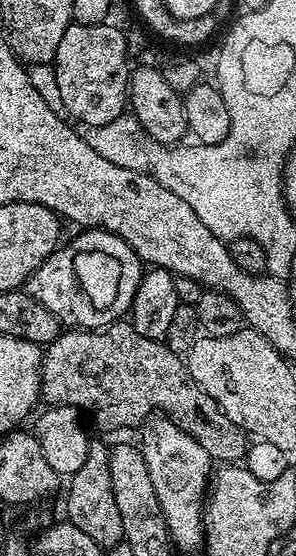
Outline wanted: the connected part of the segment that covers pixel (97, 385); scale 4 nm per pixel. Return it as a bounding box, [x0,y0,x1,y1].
[39,319,247,463]

